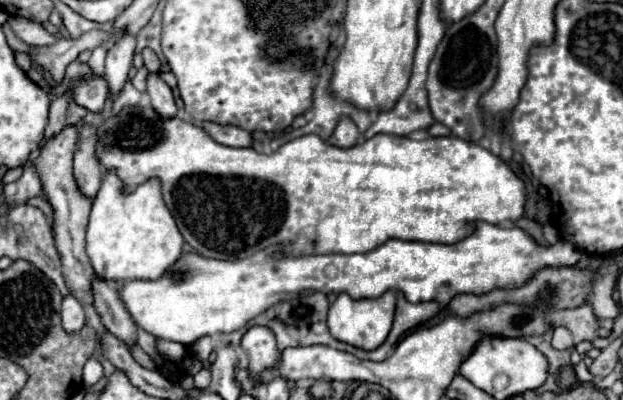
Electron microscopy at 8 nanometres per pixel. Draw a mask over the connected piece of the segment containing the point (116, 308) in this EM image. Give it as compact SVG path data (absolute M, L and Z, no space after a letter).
M93 280L93 294L95 294L95 310L101 316L103 326L121 338L127 346L137 342L137 326L133 324L133 318L129 316L129 310L125 304L121 304L121 298L111 284L105 280Z

